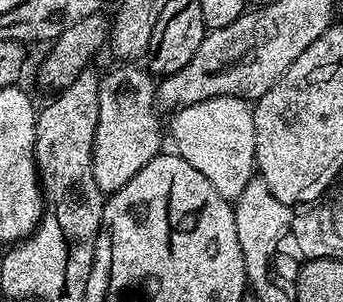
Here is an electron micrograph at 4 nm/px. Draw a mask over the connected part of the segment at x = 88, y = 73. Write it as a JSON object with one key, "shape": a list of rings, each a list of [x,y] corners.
{"shape":[[[94,68],[83,69],[73,83],[64,89],[58,90],[56,99],[52,105],[47,105],[44,109],[38,110],[35,119],[35,167],[39,170],[39,184],[42,189],[55,189],[55,211],[57,217],[63,225],[63,229],[87,243],[91,237],[91,229],[98,229],[95,223],[101,223],[103,209],[93,209],[93,207],[103,207],[105,194],[99,190],[97,183],[93,179],[91,170],[91,156],[93,155],[93,143],[97,135],[97,119],[99,118],[99,79],[100,74],[94,73]]]}

